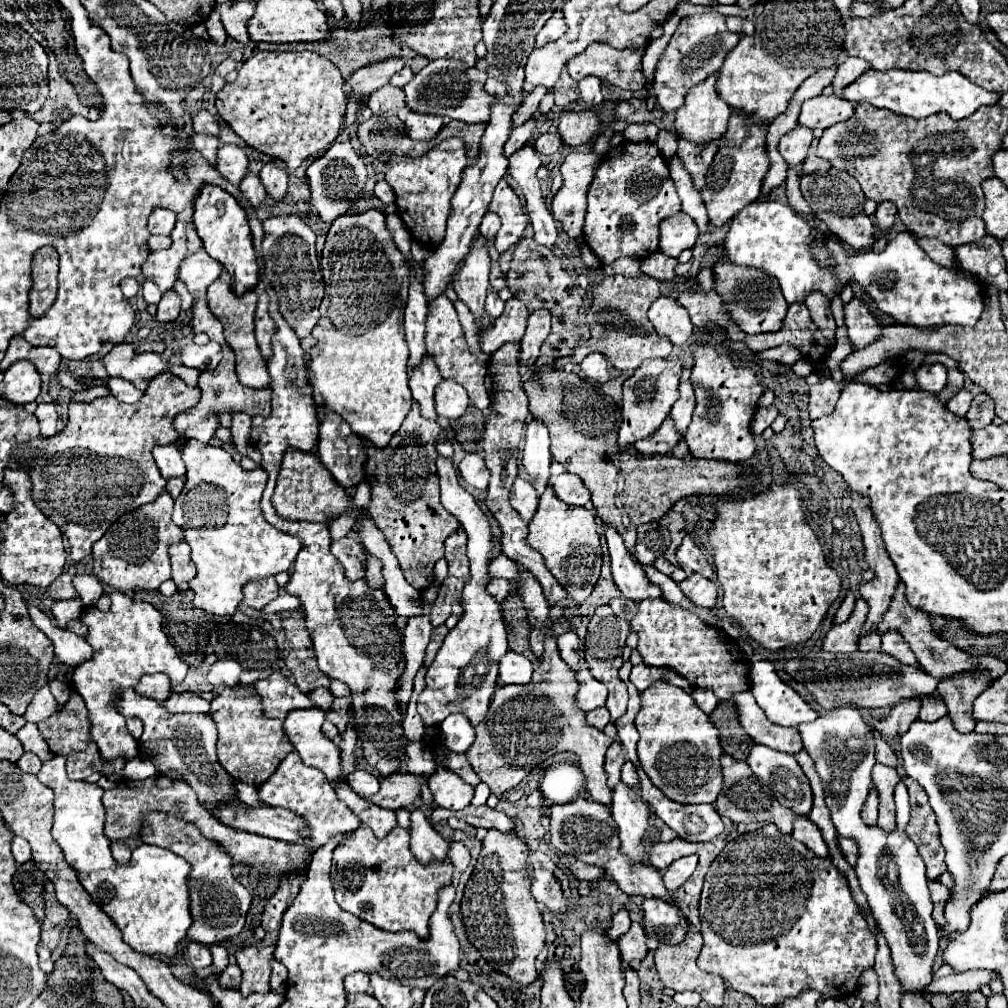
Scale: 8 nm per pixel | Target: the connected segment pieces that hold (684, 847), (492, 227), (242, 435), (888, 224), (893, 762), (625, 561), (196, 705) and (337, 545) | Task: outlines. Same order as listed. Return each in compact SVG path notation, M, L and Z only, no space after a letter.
M673 839L673 841L667 841L667 843L655 843L649 847L649 863L663 871L667 869L673 861L677 861L679 857L685 857L685 855L693 855L693 853L699 853L703 849L703 843L689 843L685 839Z
M487 211L487 213L485 213L485 217L483 217L483 221L481 221L481 225L479 225L479 233L487 239L487 245L493 245L493 241L495 241L495 235L497 235L499 227L501 227L499 217L497 217L495 213Z
M235 413L233 415L233 425L231 425L231 433L233 433L233 445L235 449L239 449L239 453L245 457L247 455L247 447L249 447L249 429L251 429L251 417L243 415L243 413Z
M883 201L877 205L877 211L875 211L875 225L881 229L881 233L889 231L893 227L893 221L895 221L895 205L889 203L889 201Z
M881 735L875 737L875 757L877 757L877 761L883 763L883 765L897 767L897 757L895 757L895 753L891 751L891 747L883 741Z
M605 525L605 537L611 555L613 581L621 589L623 597L633 601L643 601L647 597L661 597L659 587L649 583L649 579L643 573L643 567L627 553L619 533L613 527Z
M173 693L163 705L171 713L209 713L209 701L191 693Z
M347 535L343 539L337 539L331 543L331 553L337 557L337 561L345 567L349 579L361 579L365 577L365 559L367 553L357 537Z

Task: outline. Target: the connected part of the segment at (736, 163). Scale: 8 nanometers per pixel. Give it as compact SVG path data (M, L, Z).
M733 109L729 127L721 139L721 149L717 151L713 165L707 171L707 185L701 189L701 197L713 225L725 225L745 205L759 199L761 181L769 171L769 157L765 157L765 137L767 125L745 125L745 117Z

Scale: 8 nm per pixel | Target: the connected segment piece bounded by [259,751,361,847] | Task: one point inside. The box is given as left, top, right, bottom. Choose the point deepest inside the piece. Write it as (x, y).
(304, 790)

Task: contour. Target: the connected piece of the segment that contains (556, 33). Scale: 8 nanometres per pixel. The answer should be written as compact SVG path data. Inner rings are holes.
M555 11L553 17L545 23L545 27L537 33L537 41L535 47L543 47L545 43L551 43L555 39L559 39L565 33L565 23L563 23L563 15L561 11Z

